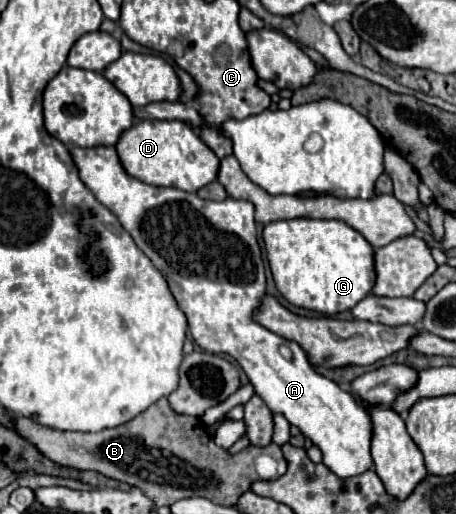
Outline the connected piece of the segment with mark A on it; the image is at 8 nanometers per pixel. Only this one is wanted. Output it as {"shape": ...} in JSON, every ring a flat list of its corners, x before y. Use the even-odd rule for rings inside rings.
{"shape":[[72,146,70,154,80,170,82,182,90,188,100,204,104,204,122,224,122,228,134,238,136,246,152,260,152,264,166,278,178,306,184,310,190,334,194,342,212,354,228,354,232,356,242,370,246,372,254,392,264,400,264,404,282,414,292,426,298,426,300,432,310,438,324,454,324,464,342,478,350,478,372,468,370,456,370,414,364,406,360,406,348,390,338,386,336,382,324,378,310,364,306,352,292,340,286,340,262,324,254,320,254,312,260,308,262,298,266,294,266,274,262,252,256,238,254,224,254,204,248,200,226,198,222,202,202,200,196,194,178,190,178,188,158,188,132,178,124,166,120,168,120,158,114,146,98,146,98,148,78,148]]}

